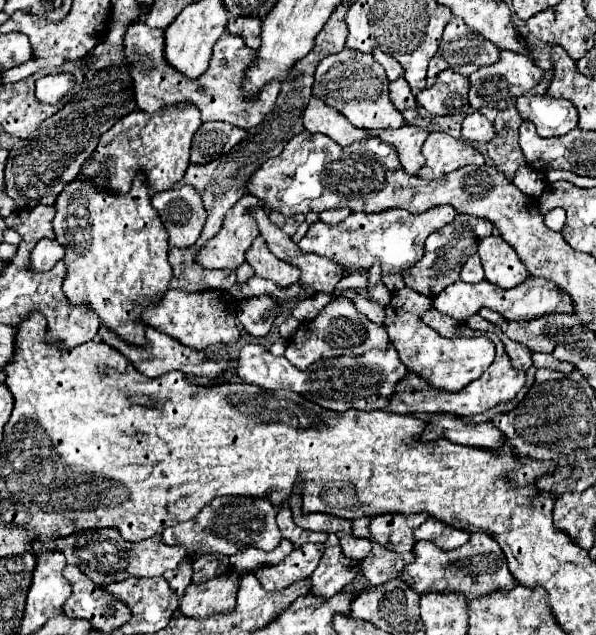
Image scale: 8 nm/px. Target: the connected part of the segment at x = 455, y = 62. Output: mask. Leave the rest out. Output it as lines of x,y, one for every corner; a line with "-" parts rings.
453,16
445,26
437,54
429,62
427,86
433,84
435,74
441,70
451,68
463,76
469,76
479,66
497,62
497,58
499,58
499,48
493,42
487,42
483,36
463,26
461,18

